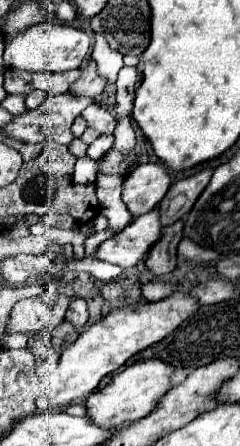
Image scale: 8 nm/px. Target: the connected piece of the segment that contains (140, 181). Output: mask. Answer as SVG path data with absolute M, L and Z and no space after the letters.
M147 162L133 168L123 186L123 202L131 210L133 218L149 212L163 200L171 186L167 168L161 162Z

